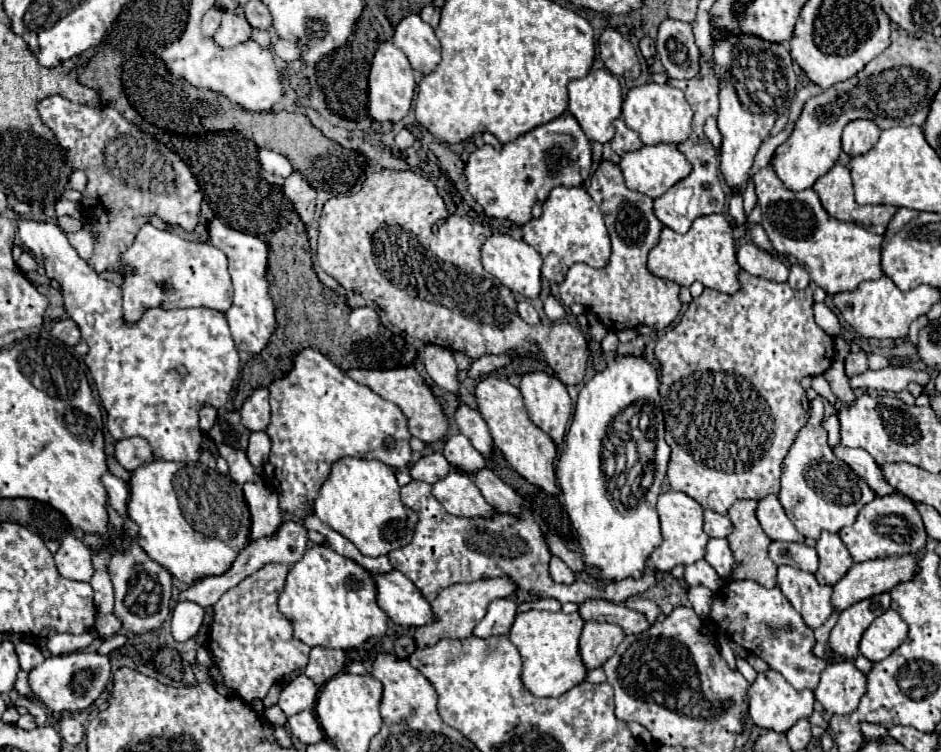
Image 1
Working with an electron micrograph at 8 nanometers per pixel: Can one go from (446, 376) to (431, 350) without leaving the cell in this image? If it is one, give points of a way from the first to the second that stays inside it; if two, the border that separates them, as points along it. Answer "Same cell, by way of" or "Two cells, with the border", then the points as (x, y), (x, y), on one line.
Same cell, by way of (444, 371)

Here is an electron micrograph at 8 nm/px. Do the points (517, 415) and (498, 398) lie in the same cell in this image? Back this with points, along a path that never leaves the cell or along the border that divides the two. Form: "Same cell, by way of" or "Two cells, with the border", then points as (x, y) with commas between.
Same cell, by way of (507, 407)

